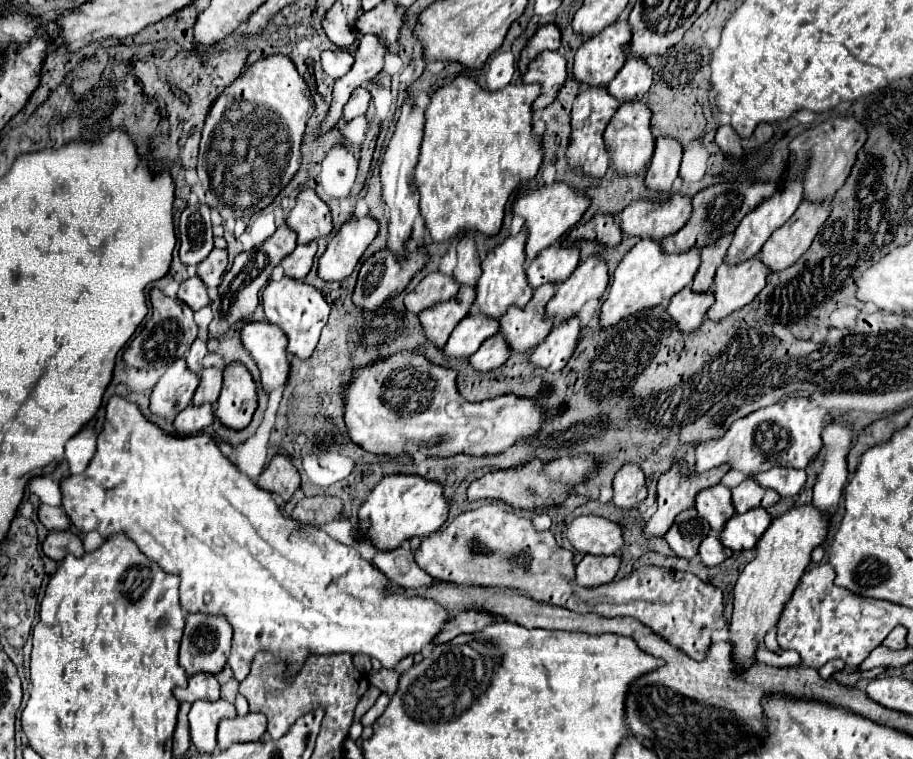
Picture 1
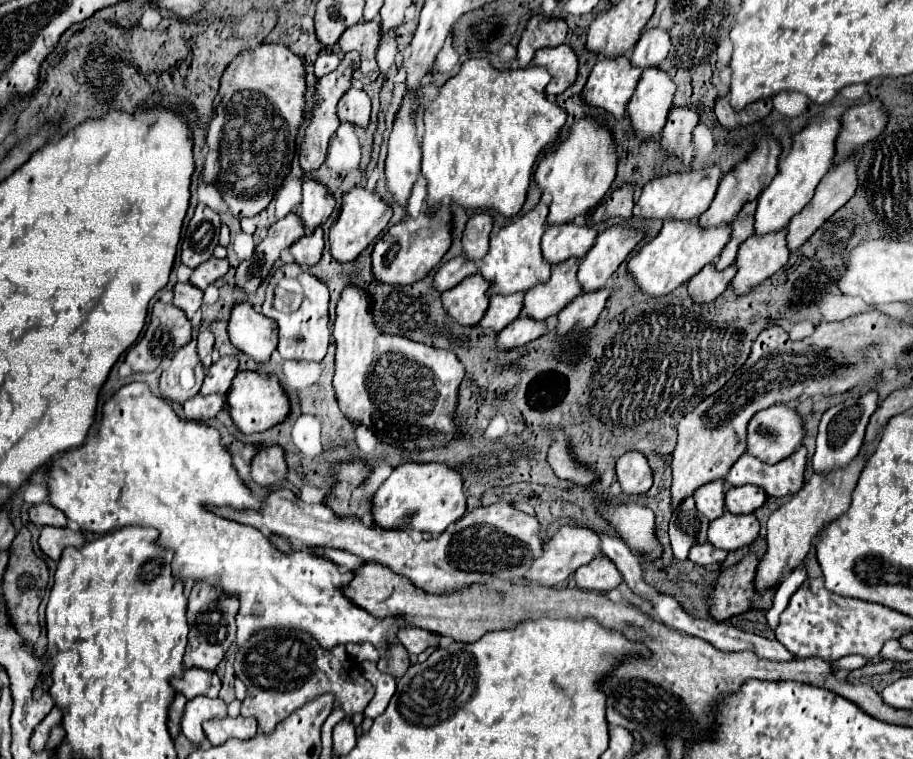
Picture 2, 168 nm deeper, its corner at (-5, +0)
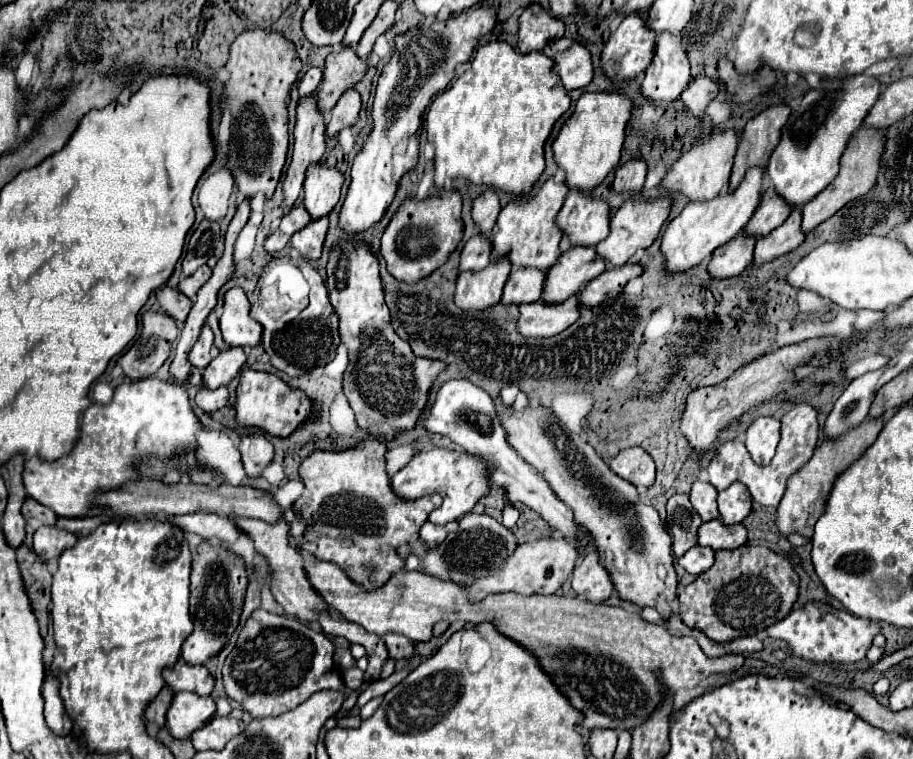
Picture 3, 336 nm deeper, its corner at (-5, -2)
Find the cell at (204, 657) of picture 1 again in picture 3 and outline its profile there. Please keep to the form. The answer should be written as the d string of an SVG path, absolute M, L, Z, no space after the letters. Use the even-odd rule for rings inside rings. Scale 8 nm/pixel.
M202 543L198 547L198 557L192 563L190 581L190 619L194 623L194 631L182 645L182 659L190 665L204 665L224 649L238 627L248 589L248 573L244 561L228 549Z

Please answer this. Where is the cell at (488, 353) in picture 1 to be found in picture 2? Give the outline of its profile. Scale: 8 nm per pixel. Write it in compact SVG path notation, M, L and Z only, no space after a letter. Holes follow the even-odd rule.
M520 315L498 333L498 347L502 351L508 351L512 347L526 345L546 333L548 333L548 321L536 321L532 317Z

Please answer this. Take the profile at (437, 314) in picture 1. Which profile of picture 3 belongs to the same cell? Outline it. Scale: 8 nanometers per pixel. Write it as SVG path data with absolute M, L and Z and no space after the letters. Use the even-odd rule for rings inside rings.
M506 259L490 263L478 273L460 273L454 293L456 307L460 311L486 311L498 305L508 273L510 263Z

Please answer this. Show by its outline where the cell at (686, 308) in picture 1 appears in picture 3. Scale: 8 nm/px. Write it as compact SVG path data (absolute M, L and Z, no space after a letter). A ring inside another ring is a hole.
M738 233L736 239L728 241L712 253L708 261L708 275L712 279L728 279L740 275L752 263L754 243L754 237L744 237L742 233Z

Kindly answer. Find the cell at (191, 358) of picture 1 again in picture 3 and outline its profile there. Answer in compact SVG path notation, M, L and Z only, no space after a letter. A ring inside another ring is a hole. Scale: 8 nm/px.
M208 325L202 327L202 333L200 333L200 339L196 341L196 345L192 347L188 359L192 365L196 365L198 369L206 369L206 365L212 361L210 357L210 349L212 349L212 341L214 341L214 335L210 331Z

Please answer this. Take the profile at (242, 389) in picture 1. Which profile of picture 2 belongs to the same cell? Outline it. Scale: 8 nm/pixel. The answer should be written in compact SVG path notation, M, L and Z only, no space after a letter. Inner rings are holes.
M240 371L234 377L234 383L226 397L228 397L228 405L230 405L230 415L236 423L236 427L244 435L266 431L266 429L282 423L290 413L288 395L284 393L276 375L260 375L256 371Z

